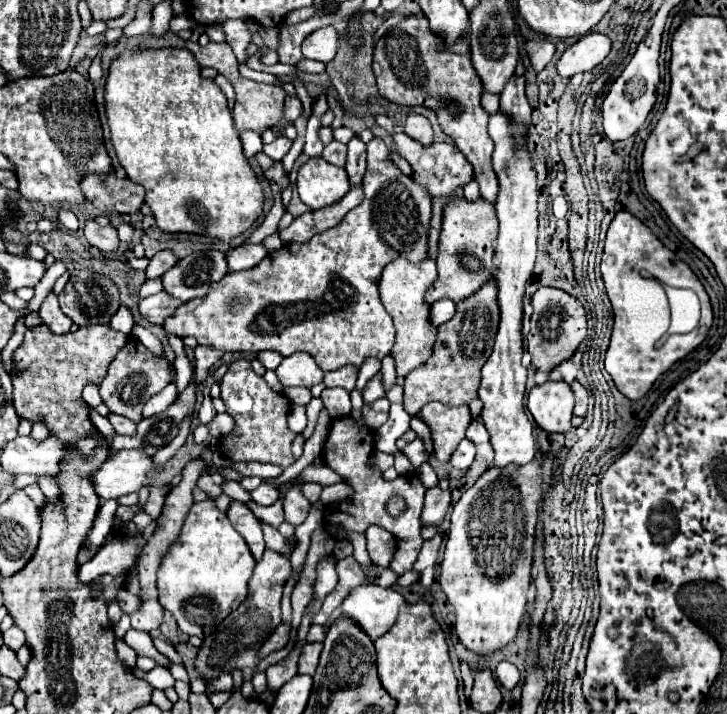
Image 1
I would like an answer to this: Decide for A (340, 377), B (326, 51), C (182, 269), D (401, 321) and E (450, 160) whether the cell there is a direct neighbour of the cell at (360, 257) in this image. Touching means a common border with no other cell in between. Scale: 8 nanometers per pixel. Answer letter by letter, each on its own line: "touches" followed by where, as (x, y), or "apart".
A: touches (342, 366)
B: apart
C: touches (205, 294)
D: touches (381, 300)
E: touches (421, 186)

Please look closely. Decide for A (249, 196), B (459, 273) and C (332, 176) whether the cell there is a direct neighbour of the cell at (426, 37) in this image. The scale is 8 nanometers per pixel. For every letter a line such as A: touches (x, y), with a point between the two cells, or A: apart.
A: apart
B: touches (487, 199)
C: apart

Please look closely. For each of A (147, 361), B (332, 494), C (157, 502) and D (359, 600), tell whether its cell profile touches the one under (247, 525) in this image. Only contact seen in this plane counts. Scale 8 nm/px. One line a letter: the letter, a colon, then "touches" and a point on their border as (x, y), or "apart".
A: apart
B: apart
C: apart
D: apart

